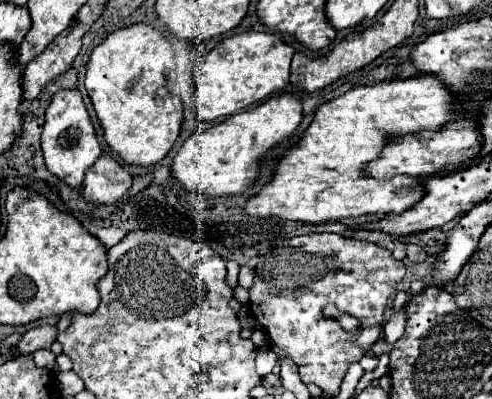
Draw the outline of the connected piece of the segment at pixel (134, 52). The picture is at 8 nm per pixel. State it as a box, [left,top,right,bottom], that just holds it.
[86,24,195,166]

